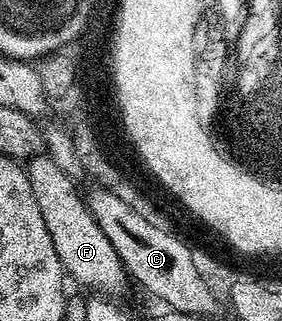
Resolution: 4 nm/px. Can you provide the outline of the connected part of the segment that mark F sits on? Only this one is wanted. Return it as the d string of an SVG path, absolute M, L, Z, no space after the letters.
M40 153L26 164L27 180L33 189L33 197L37 197L37 209L41 209L41 218L45 221L45 229L49 229L49 237L53 237L53 249L57 249L57 257L61 261L64 272L71 275L91 293L103 297L119 297L129 284L129 276L121 257L117 257L117 249L105 233L101 233L101 225L87 208L87 200L77 188L76 180L61 173L59 166L47 154Z

